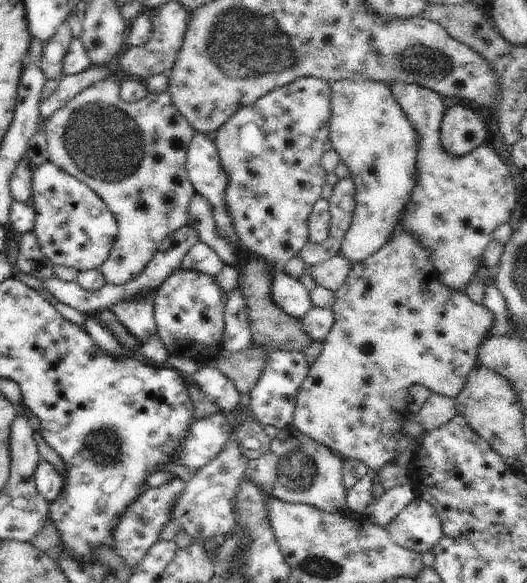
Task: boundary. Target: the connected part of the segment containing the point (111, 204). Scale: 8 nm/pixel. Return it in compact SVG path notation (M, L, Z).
M112 75L92 82L62 108L43 121L49 161L89 186L116 217L119 233L106 262L100 266L105 282L128 284L150 264L165 238L187 224L188 206L196 194L185 169L188 148L196 134L192 124L174 106L170 92L148 93L138 102L128 103L120 96L120 81Z

